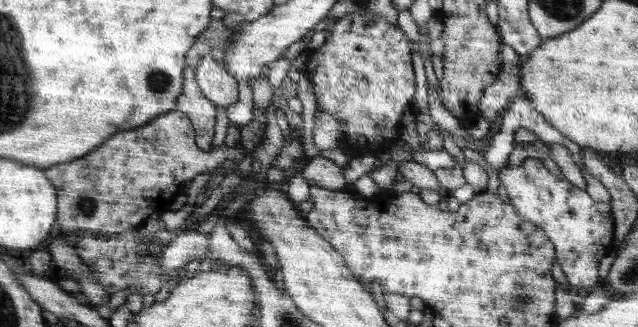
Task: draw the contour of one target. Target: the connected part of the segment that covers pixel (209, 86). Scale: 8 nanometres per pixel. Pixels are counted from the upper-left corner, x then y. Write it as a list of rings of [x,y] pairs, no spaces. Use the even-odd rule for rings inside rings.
[[[211,54],[203,55],[195,71],[196,81],[206,99],[214,105],[227,108],[239,100],[237,81],[223,64],[217,63]]]

